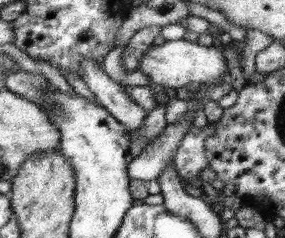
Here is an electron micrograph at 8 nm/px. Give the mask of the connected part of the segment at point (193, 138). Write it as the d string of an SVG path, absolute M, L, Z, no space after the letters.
M208 123L205 127L192 125L184 132L173 155L173 164L184 182L198 184L200 172L209 167L208 159L204 156L204 140L214 134L214 123Z

